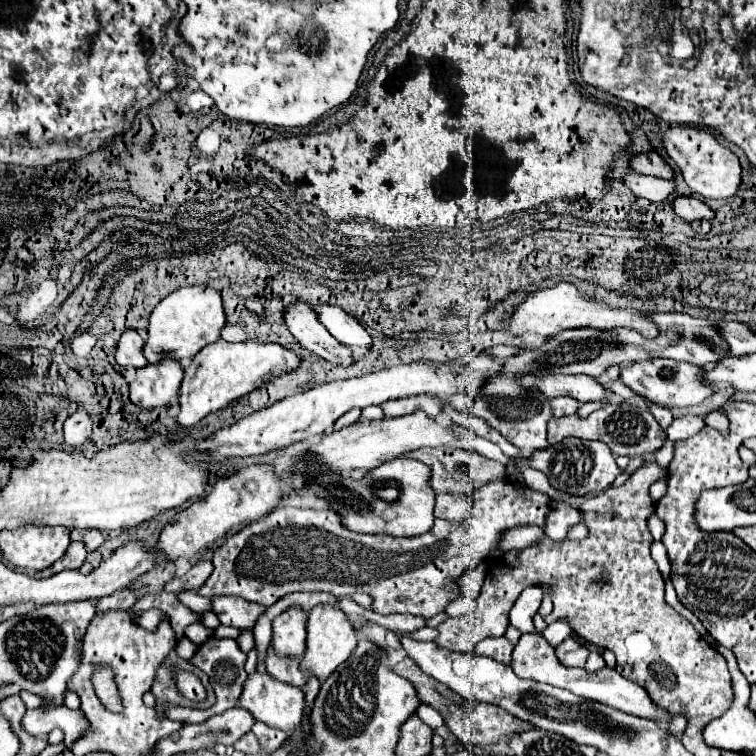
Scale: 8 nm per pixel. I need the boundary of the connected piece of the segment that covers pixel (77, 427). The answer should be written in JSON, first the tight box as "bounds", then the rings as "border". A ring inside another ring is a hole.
{"bounds":[64,407,92,449],"border":[[[78,407],[78,411],[64,421],[64,443],[76,449],[90,439],[90,433],[92,433],[92,419],[82,407]]]}

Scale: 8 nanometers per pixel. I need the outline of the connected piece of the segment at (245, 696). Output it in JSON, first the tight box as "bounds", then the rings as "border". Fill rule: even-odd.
{"bounds":[240,673,306,733],"border":[[[254,673],[244,683],[244,691],[242,691],[242,697],[240,697],[240,707],[250,711],[256,721],[266,723],[268,727],[292,733],[304,719],[306,701],[304,701],[304,693],[302,693],[300,687],[284,685],[276,679],[272,679],[268,673]]]}

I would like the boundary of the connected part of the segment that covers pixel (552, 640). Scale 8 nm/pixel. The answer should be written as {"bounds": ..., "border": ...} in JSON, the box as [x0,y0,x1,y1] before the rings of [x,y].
{"bounds":[542,621,572,649],"border":[[[556,621],[556,623],[550,623],[542,635],[556,649],[564,639],[570,637],[570,633],[572,633],[572,627],[566,621]]]}

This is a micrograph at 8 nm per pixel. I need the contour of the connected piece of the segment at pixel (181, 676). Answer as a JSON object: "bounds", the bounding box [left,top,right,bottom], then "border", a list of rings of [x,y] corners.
{"bounds":[176,673,206,701],"border":[[[178,673],[176,677],[176,683],[178,683],[178,689],[180,693],[190,699],[190,701],[204,701],[206,699],[206,689],[204,685],[200,683],[198,677],[194,677],[192,673]]]}

